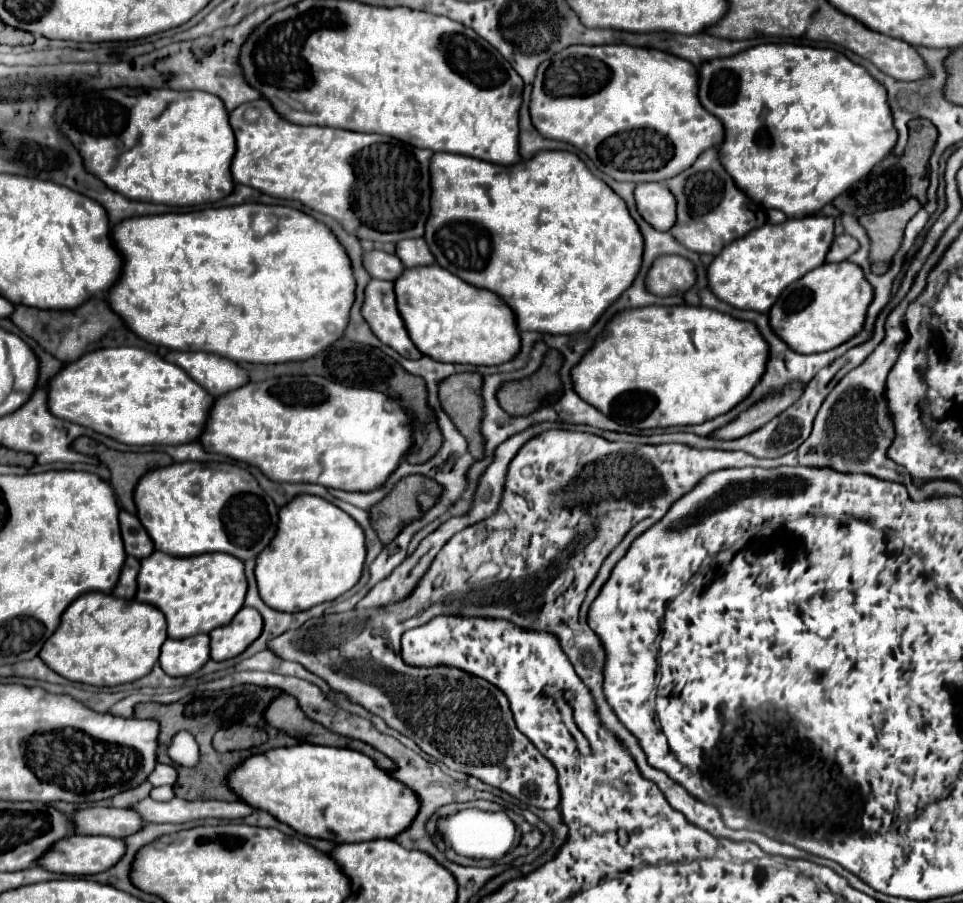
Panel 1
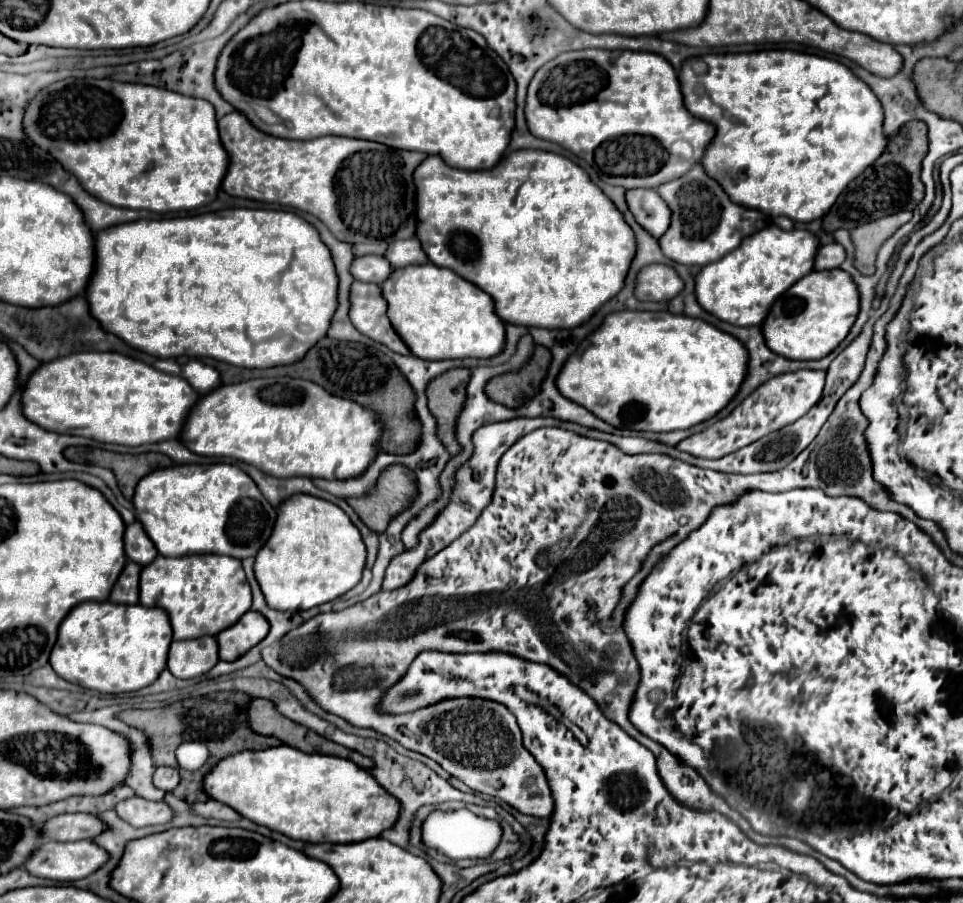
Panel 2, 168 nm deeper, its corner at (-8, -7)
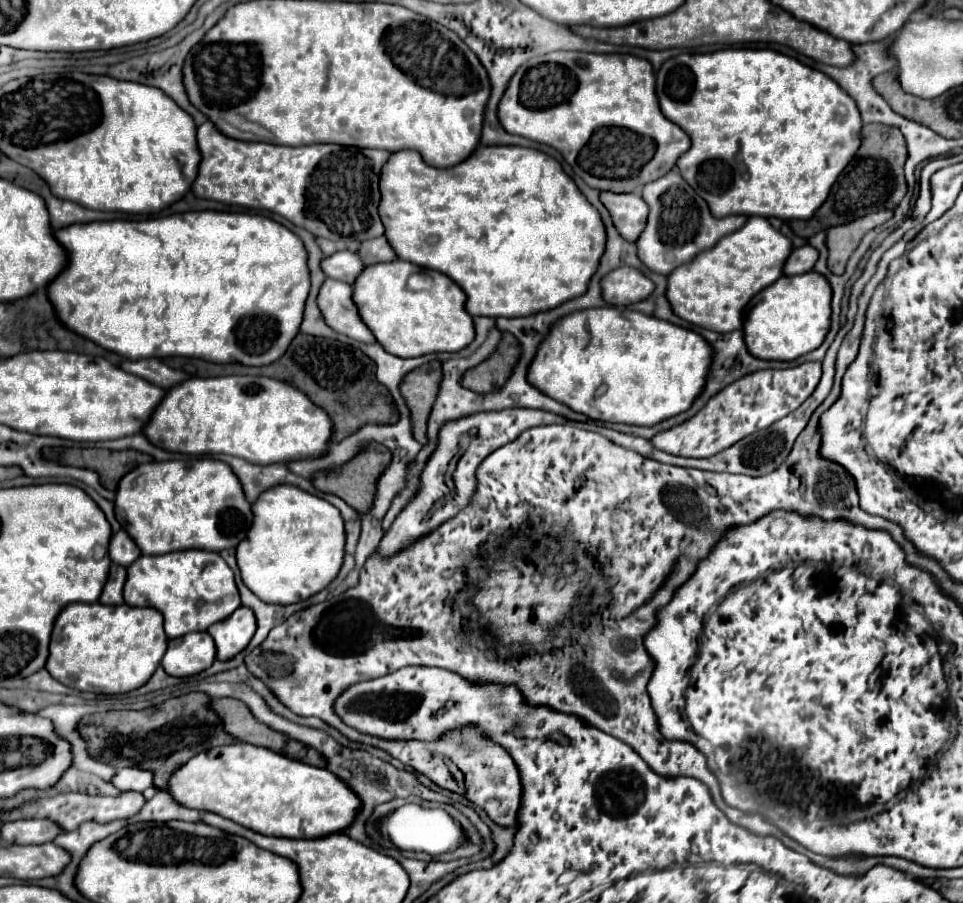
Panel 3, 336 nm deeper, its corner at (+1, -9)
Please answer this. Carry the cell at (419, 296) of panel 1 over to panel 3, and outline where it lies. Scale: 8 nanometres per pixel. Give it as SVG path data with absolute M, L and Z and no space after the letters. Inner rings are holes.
M395 259L393 263L375 263L373 267L367 265L365 271L355 279L353 287L353 301L357 303L357 311L361 311L361 321L373 331L377 343L397 357L419 357L439 351L455 353L467 347L475 337L471 315L465 311L465 293L443 273Z

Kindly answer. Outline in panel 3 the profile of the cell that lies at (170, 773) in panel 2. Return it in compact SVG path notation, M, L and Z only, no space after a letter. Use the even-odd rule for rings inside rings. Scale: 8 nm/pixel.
M119 769L111 783L119 791L145 791L147 787L153 787L153 775L143 769Z

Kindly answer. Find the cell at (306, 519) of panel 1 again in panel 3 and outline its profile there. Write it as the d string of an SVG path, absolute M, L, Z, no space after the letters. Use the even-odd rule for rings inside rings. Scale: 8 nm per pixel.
M281 485L263 491L261 499L253 503L253 527L249 527L249 535L245 535L245 539L237 545L235 557L243 583L259 599L265 599L265 603L289 605L311 597L337 577L343 563L343 547L345 547L345 531L339 511L317 495L311 495L297 487Z

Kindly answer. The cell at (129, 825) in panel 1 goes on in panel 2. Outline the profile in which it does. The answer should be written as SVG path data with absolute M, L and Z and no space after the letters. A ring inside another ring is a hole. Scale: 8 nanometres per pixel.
M64 813L58 817L52 817L44 827L42 835L46 839L54 841L82 841L82 839L94 839L100 833L104 833L108 825L88 813Z

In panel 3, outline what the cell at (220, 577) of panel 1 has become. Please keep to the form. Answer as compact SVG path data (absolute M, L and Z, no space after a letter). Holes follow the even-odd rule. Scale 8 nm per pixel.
M187 549L165 555L141 555L137 563L127 567L125 603L133 607L155 607L165 617L165 633L169 639L191 631L207 631L215 621L229 617L239 607L239 591L233 571L219 553Z

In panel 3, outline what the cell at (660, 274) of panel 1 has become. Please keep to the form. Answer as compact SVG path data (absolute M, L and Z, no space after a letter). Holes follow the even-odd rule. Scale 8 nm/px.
M619 267L601 279L601 297L607 305L625 307L645 299L653 291L653 283L633 267Z

